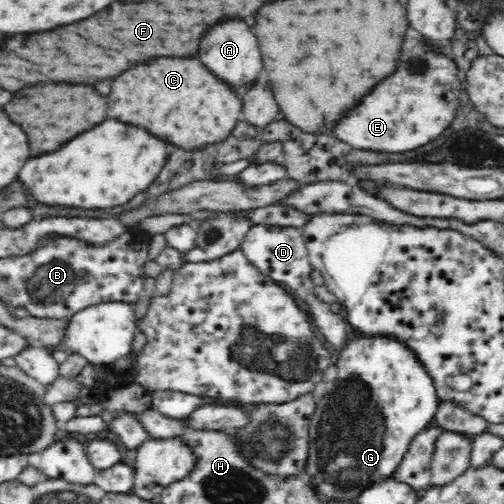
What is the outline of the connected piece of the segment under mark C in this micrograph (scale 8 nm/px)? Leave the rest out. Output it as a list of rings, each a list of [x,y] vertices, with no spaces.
[[[160,58],[158,62],[152,62],[150,66],[138,66],[128,70],[126,74],[120,74],[112,82],[110,92],[110,118],[124,122],[134,128],[144,128],[148,134],[156,136],[158,140],[164,140],[166,144],[172,144],[180,150],[192,152],[192,150],[204,150],[210,142],[218,144],[224,138],[230,136],[232,128],[236,126],[236,116],[240,116],[242,102],[240,98],[226,88],[206,66],[202,66],[200,60],[188,60],[188,58]]]

